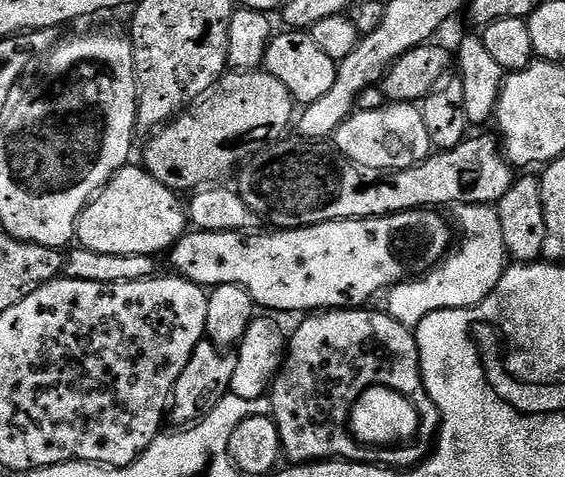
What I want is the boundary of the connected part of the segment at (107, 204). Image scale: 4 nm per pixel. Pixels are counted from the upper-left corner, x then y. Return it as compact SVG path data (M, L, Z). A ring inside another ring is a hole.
M140 165L125 166L79 216L76 241L84 249L100 254L164 255L187 233L187 210L177 198L174 190L159 184Z

